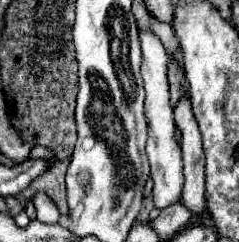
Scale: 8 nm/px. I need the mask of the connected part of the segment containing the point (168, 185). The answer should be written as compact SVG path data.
M138 30L140 46L142 46L142 80L146 88L146 120L148 120L148 158L152 168L152 180L154 180L154 206L158 210L164 210L172 204L176 204L182 196L184 176L182 176L182 152L180 144L174 138L174 114L170 106L168 96L168 54L160 42L160 38L150 30Z

